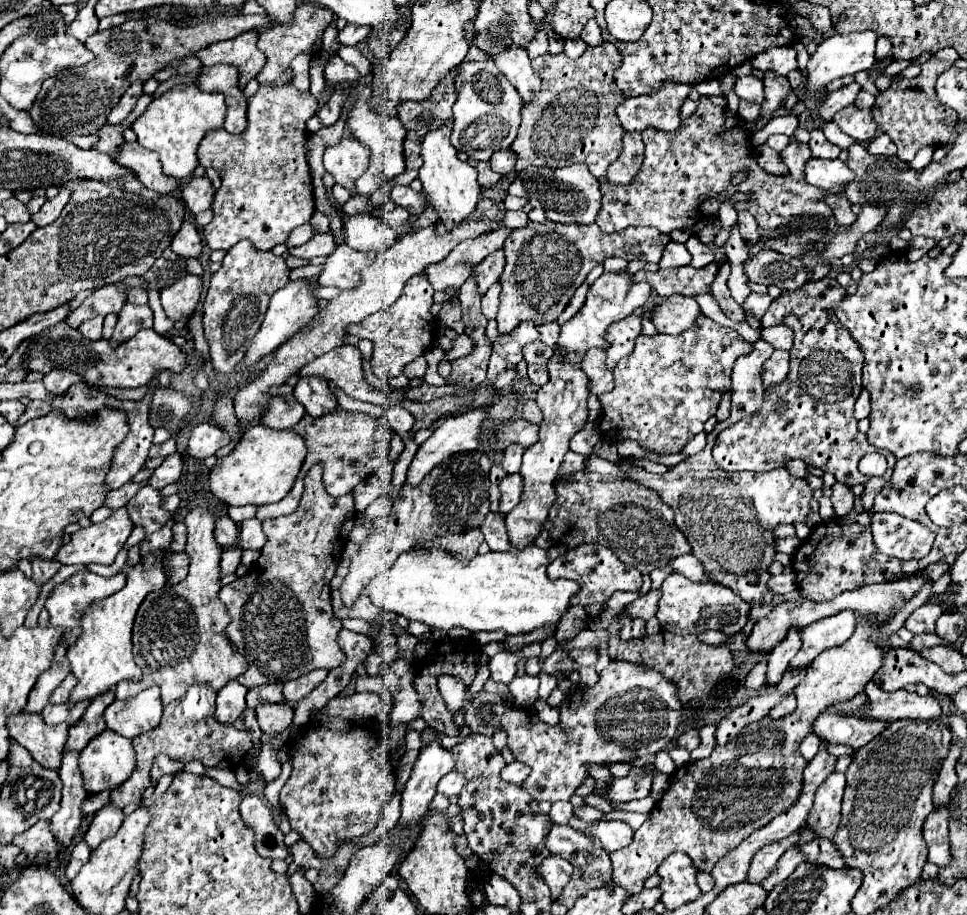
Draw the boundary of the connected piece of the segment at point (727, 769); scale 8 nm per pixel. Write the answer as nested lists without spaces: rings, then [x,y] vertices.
[[[868,618],[858,622],[852,638],[848,642],[844,642],[838,648],[830,648],[824,650],[818,658],[814,658],[814,662],[808,666],[808,674],[806,678],[794,688],[796,698],[798,698],[798,706],[792,714],[774,720],[770,716],[752,722],[748,726],[744,726],[744,730],[732,738],[726,746],[716,746],[710,758],[698,760],[698,762],[688,762],[686,766],[678,768],[672,776],[670,776],[670,788],[668,792],[662,796],[662,800],[654,806],[654,810],[650,812],[650,820],[646,820],[634,834],[634,840],[628,848],[616,850],[614,854],[610,854],[612,858],[612,866],[614,866],[614,882],[620,884],[622,888],[626,888],[630,894],[638,894],[644,888],[644,880],[652,874],[656,874],[658,866],[662,864],[662,860],[666,856],[670,856],[672,852],[684,852],[692,858],[694,868],[700,872],[710,872],[714,868],[714,864],[726,856],[730,850],[734,850],[734,846],[738,846],[742,840],[746,840],[754,830],[766,826],[774,816],[778,816],[780,812],[784,812],[786,808],[790,808],[796,800],[798,800],[798,790],[802,790],[802,770],[808,764],[802,754],[798,752],[800,742],[804,740],[806,734],[812,732],[814,728],[814,718],[818,718],[818,714],[826,712],[830,706],[838,704],[838,702],[846,702],[850,698],[854,698],[854,694],[864,692],[864,686],[872,680],[874,672],[882,666],[882,646],[874,646],[874,642],[870,642],[870,636],[876,636],[884,642],[884,646],[890,648],[908,648],[908,644],[904,640],[900,640],[896,634],[892,636],[884,636],[880,630],[882,622]]]

